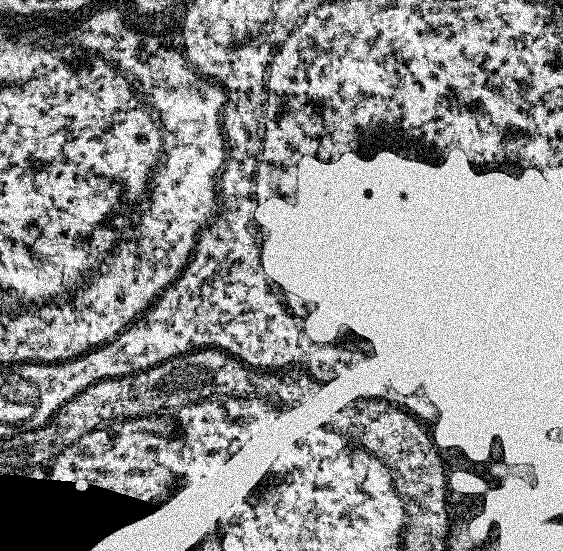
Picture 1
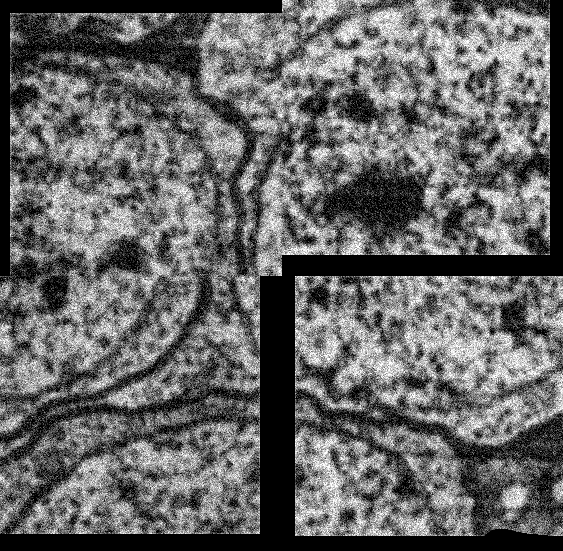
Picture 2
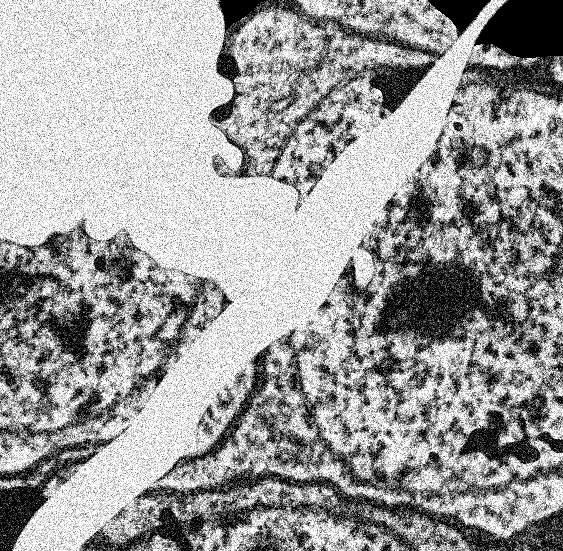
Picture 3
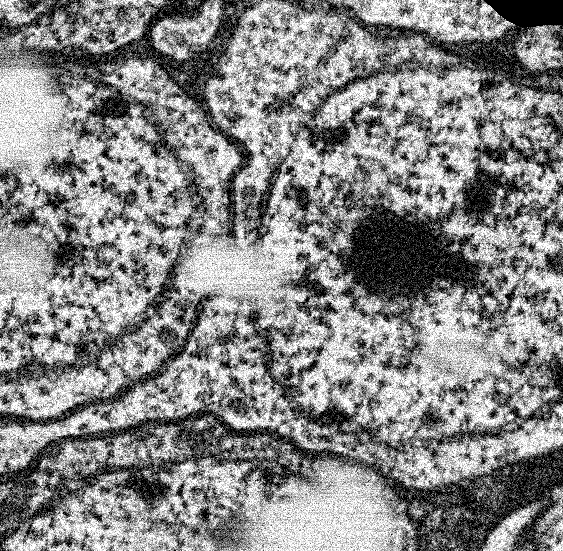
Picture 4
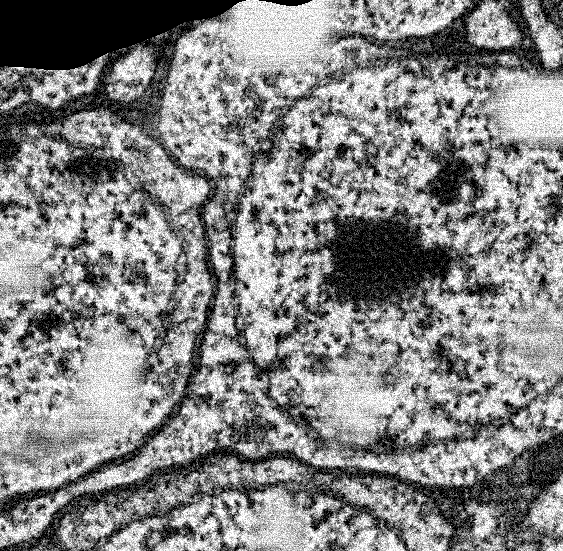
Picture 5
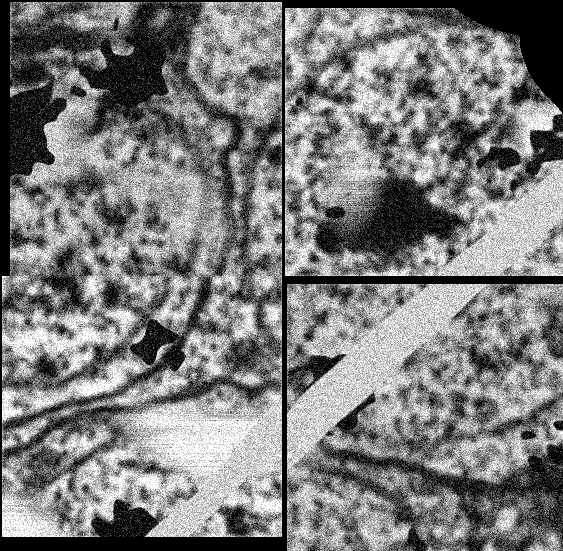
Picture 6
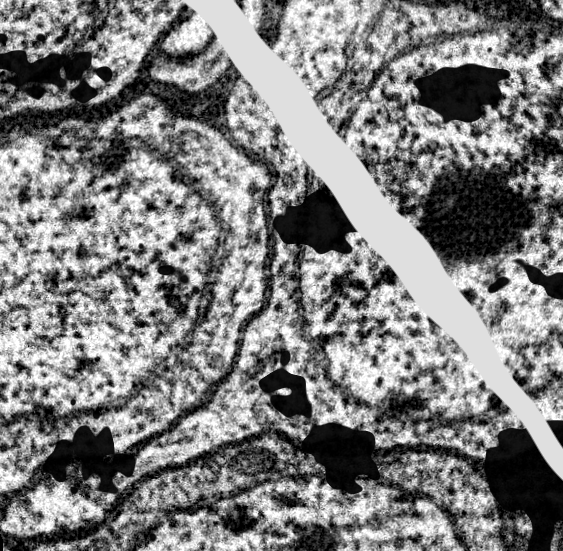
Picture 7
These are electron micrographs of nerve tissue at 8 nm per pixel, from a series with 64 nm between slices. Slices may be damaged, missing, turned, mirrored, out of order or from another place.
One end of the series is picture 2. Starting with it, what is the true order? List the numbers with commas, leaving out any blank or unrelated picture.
2, 3, 6, 5, 4, 7, 1

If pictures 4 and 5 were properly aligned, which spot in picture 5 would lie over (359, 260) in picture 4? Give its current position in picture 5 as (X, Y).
(342, 271)

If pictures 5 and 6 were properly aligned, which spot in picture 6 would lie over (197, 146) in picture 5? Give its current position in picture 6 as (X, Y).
(224, 93)

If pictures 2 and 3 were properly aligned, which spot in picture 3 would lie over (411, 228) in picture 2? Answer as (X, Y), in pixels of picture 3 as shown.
(463, 322)

